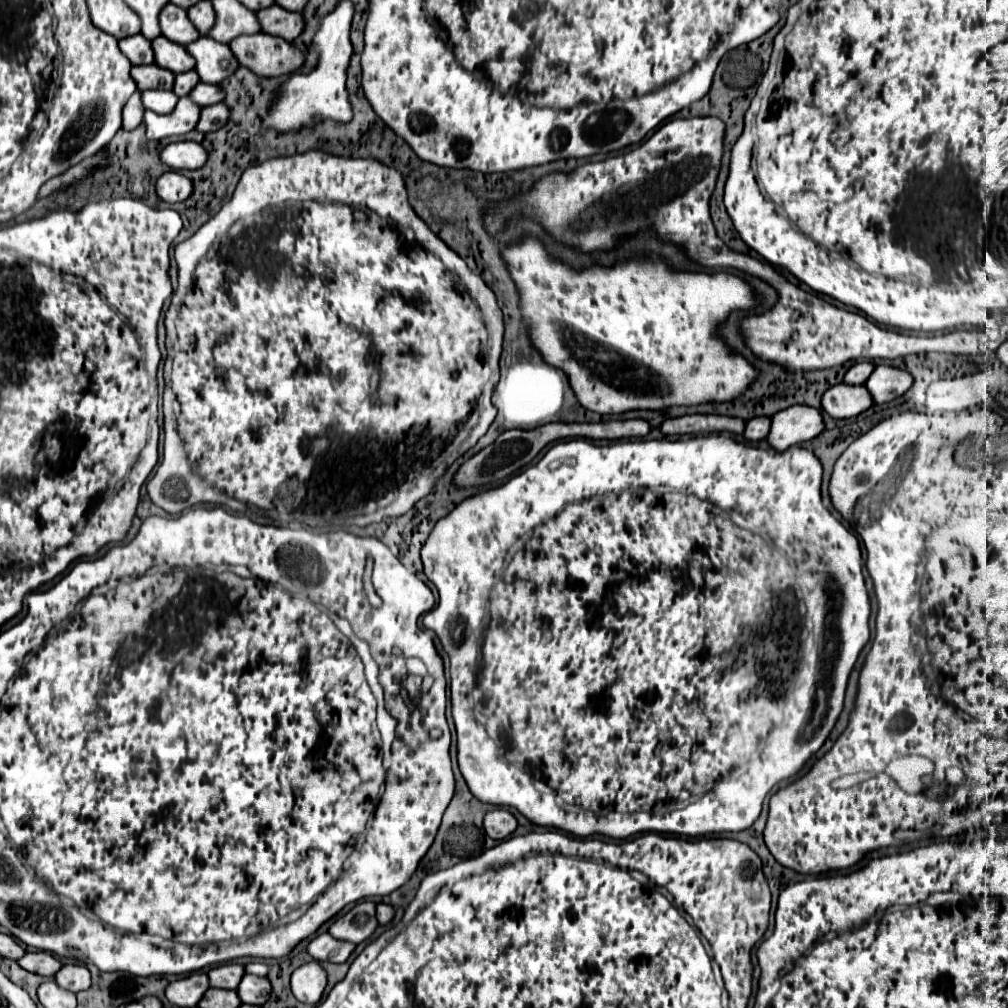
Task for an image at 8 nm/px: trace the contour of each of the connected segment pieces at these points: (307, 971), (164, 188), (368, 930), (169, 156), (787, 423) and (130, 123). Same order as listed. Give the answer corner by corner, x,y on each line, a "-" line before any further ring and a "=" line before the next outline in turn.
310,961
292,973
290,985
292,985
294,997
300,1003
316,1005
326,987
326,971
316,961
=
168,171
158,177
156,181
156,193
166,203
178,203
184,201
192,193
192,181
176,171
=
364,901
364,903
358,903
356,907
352,907
346,915
338,917
328,933
336,939
344,939
344,941
350,941
350,943
362,943
366,941
374,929
378,927
378,921
376,921
376,915
374,915
374,909
376,905
372,901
=
178,141
170,143
162,149
160,159
170,167
170,169
198,169
206,163
206,151
202,145
194,141
=
792,405
772,417
772,427
766,439
776,451
786,451
792,445
814,439
822,433
822,429
824,423
818,409
808,405
=
136,91
128,103
124,105
124,129
136,129
140,123
142,123
142,113
144,113
144,107
142,107
142,101
140,101
140,91

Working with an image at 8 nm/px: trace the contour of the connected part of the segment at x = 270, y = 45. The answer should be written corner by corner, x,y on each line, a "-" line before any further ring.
266,33
240,35
228,45
238,63
252,69
260,77
278,77
292,73
304,61
302,53
294,49
292,43

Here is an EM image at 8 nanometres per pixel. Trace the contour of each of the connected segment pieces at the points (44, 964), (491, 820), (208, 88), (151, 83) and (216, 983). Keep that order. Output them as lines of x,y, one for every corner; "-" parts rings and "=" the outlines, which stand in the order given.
26,951
26,955
18,959
18,965
30,973
44,977
52,977
62,967
62,963
48,951
=
492,809
484,815
484,829
492,839
502,841
516,829
516,819
506,809
=
198,83
190,95
188,95
196,105
214,105
214,103
220,103
224,99
224,91
218,87
218,85
210,85
210,83
=
134,65
130,71
132,79
136,81
138,89
172,89
174,73
162,69
158,65
=
238,963
218,965
208,971
210,987
218,987
218,989
236,989
242,975
244,975
244,965
238,965

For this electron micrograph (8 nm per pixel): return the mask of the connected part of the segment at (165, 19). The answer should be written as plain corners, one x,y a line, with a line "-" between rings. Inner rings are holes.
172,3
164,5
164,9
160,11
160,19
158,21
160,21
162,35
168,37
174,43
188,45
188,43
192,43
192,41
196,41
200,37
196,27
190,23
186,11
176,7
176,5
172,5

